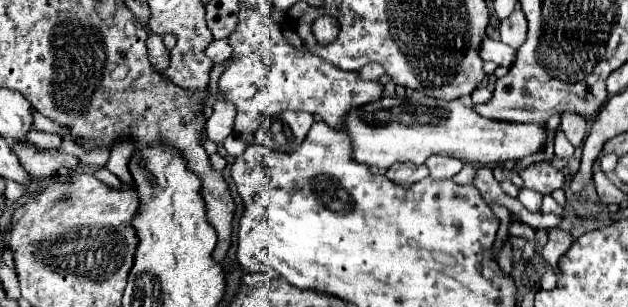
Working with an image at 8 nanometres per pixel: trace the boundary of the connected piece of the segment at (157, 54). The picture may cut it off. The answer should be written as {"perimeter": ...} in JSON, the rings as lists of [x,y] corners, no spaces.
{"perimeter":[[[151,33],[149,39],[147,39],[147,47],[149,47],[149,61],[151,61],[151,65],[159,73],[163,73],[167,69],[167,65],[169,65],[169,51],[165,49],[161,37],[155,35],[155,33]]]}

